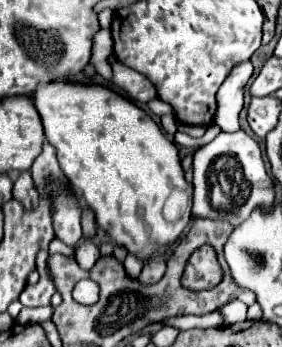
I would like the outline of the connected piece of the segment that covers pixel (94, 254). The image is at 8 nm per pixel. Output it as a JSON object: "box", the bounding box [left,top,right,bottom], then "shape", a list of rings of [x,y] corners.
{"box":[76,240,98,270],"shape":[[[90,240],[80,242],[80,246],[76,248],[76,262],[88,270],[96,264],[96,260],[98,260],[98,246],[92,244]]]}

